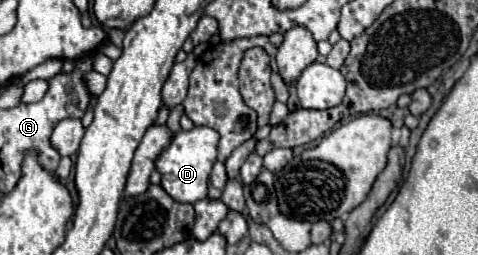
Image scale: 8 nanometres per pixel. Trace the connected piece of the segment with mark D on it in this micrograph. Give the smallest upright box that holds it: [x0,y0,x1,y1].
[156,127,220,203]

